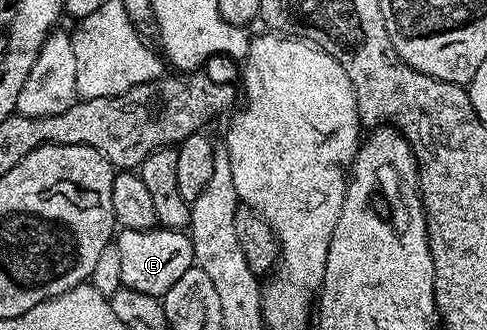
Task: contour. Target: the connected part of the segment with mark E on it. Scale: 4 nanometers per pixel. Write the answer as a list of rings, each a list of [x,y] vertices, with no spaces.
[[[155,228],[153,230],[124,230],[116,234],[116,245],[120,248],[120,280],[123,286],[136,292],[161,299],[195,265],[194,249],[189,233],[181,230]]]

